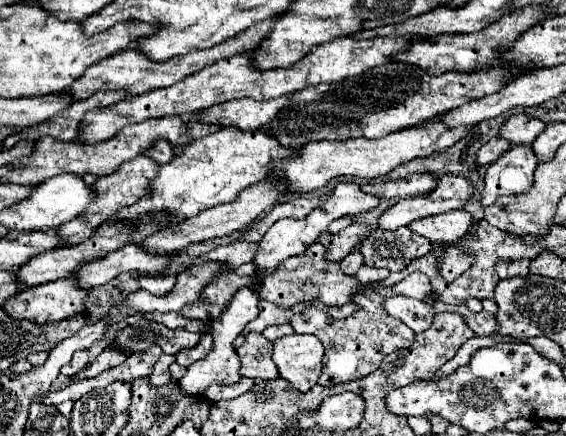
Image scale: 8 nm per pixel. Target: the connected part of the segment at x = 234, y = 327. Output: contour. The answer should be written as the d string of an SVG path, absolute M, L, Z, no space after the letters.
M255 284L243 286L235 292L235 298L229 300L229 304L223 308L221 316L215 322L211 322L211 336L213 336L211 352L203 360L191 364L187 368L187 374L179 380L179 386L183 386L183 392L187 392L191 396L199 396L211 384L237 384L241 380L239 372L237 372L239 358L233 348L233 340L241 334L243 326L247 326L251 320L255 320L259 316L259 302L261 302L261 296L259 296Z

